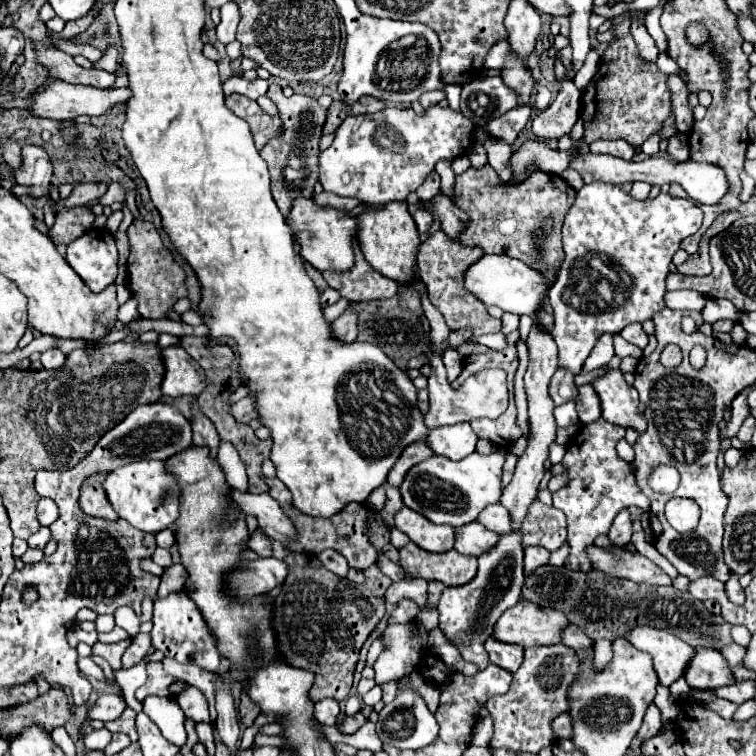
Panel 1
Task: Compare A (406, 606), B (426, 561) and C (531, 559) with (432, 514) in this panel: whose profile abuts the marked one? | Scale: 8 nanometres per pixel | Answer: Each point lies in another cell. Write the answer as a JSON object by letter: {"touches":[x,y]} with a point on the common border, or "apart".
{"A":"apart","B":"apart","C":"apart"}

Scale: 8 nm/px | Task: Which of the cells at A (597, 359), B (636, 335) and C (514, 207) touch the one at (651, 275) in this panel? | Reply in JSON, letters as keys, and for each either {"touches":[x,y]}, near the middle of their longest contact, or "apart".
{"A":{"touches":[592,348]},"B":{"touches":[629,325]},"C":{"touches":[561,240]}}

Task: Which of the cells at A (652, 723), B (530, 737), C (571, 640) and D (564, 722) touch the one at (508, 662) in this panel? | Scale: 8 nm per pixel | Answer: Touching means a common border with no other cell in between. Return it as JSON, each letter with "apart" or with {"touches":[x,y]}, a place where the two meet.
{"A":"apart","B":{"touches":[521,662]},"C":"apart","D":"apart"}

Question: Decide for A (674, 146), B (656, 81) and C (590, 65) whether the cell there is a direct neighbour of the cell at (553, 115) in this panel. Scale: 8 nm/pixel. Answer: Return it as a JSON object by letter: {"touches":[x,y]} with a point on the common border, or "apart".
{"A":"apart","B":{"touches":[579,105]},"C":{"touches":[576,86]}}

